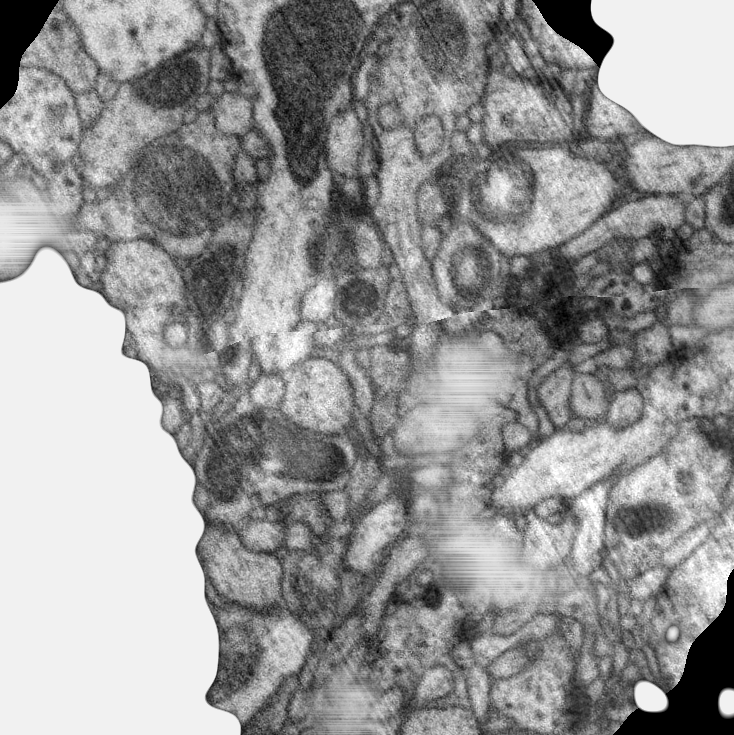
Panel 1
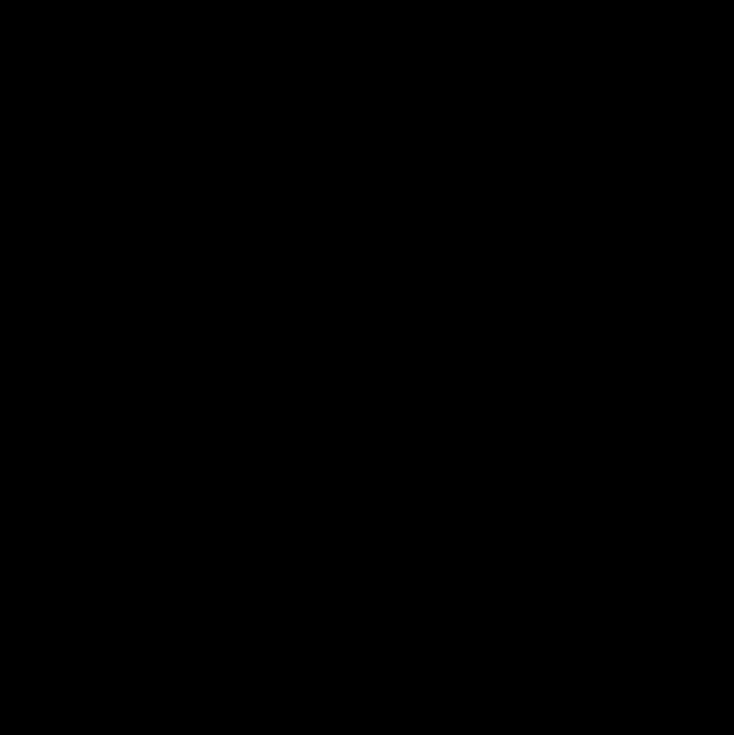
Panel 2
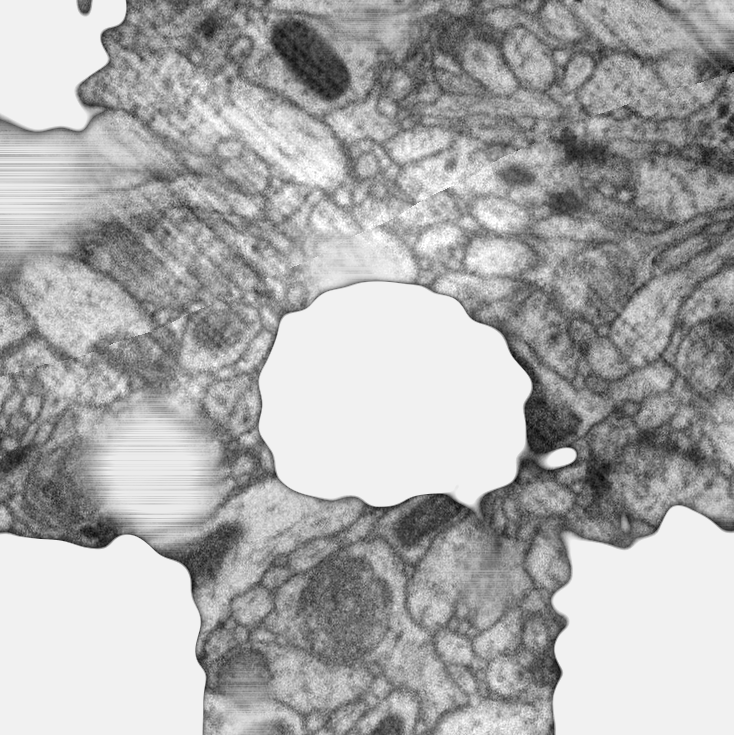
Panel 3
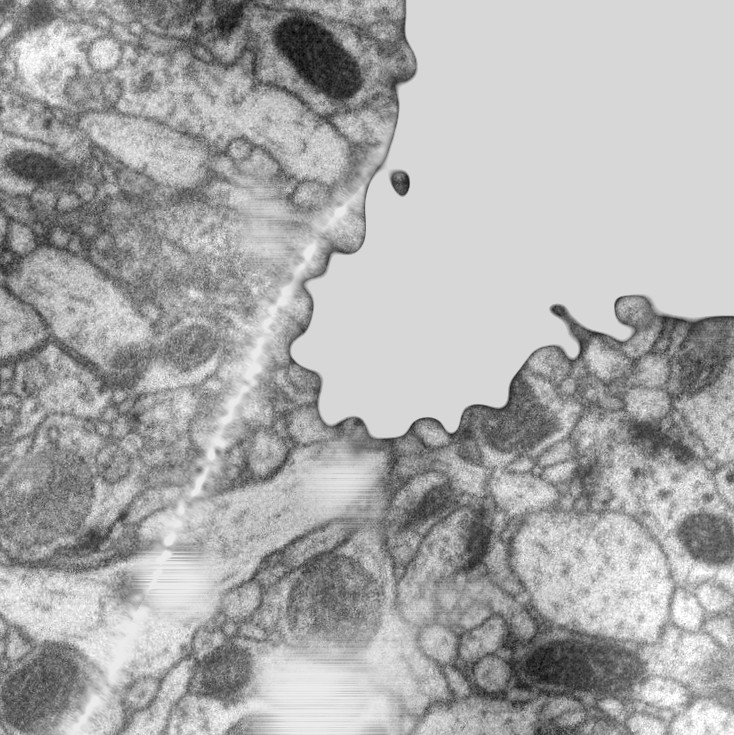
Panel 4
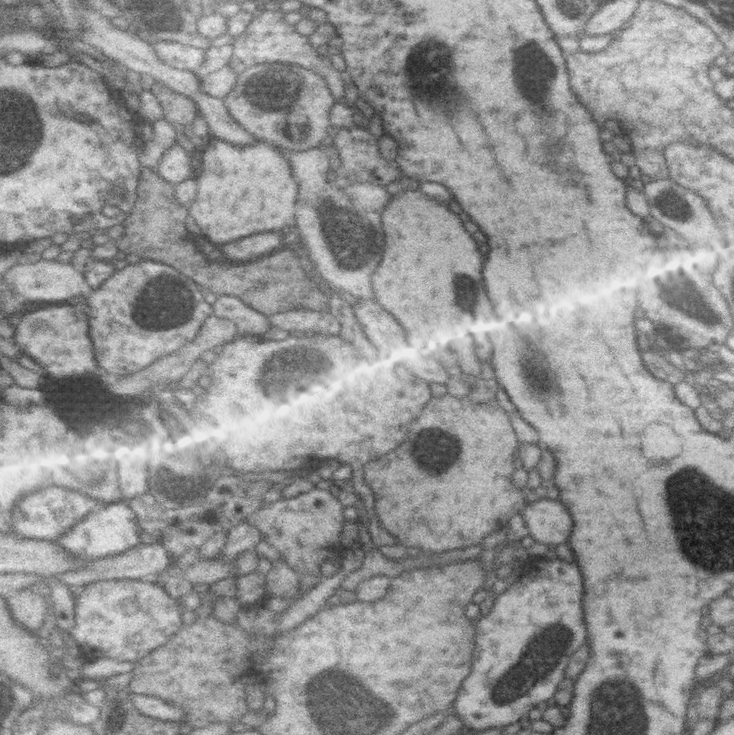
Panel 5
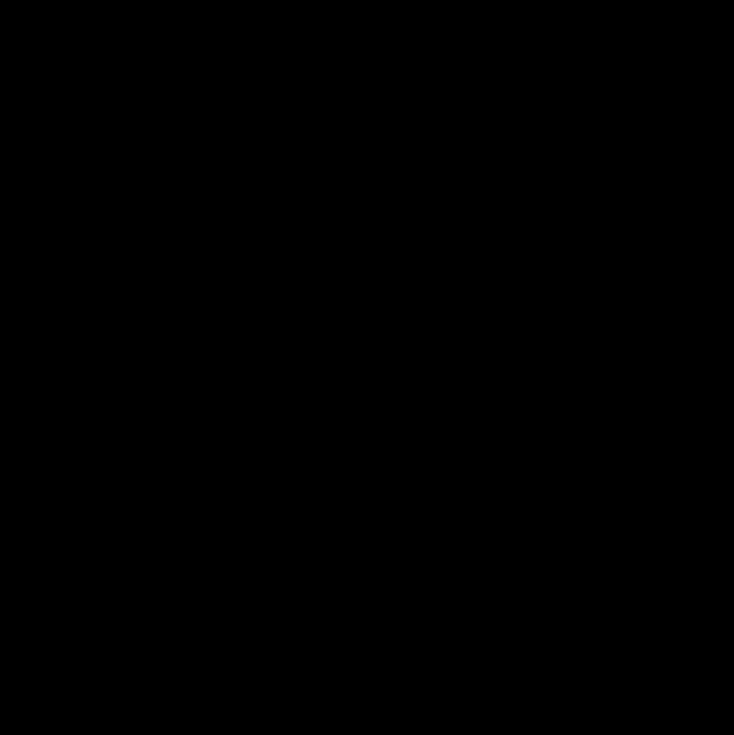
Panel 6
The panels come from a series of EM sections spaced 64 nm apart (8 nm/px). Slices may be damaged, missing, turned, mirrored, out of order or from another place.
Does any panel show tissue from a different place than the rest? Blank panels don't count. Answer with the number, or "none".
5

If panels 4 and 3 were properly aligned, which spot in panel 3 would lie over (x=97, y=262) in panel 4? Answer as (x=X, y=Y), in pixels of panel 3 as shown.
(x=84, y=260)

